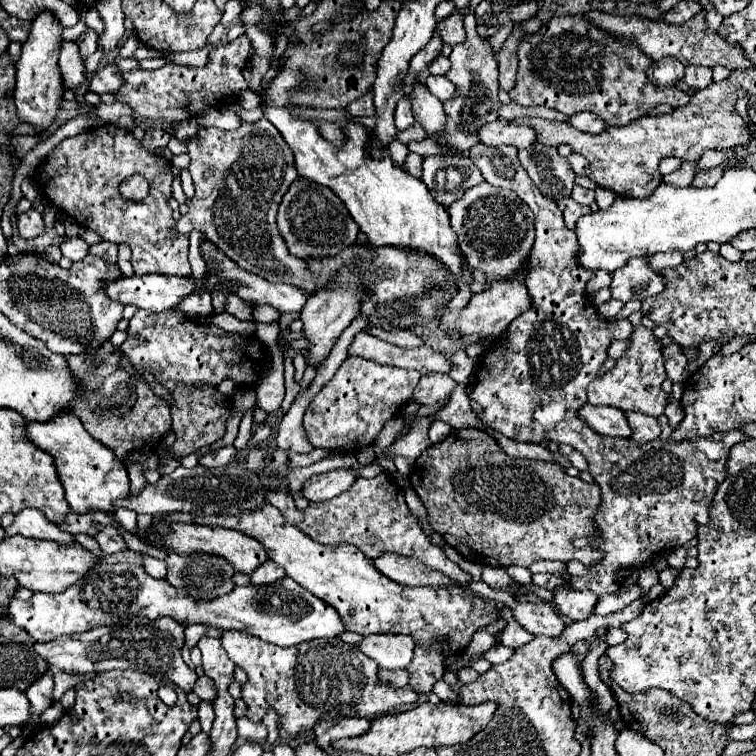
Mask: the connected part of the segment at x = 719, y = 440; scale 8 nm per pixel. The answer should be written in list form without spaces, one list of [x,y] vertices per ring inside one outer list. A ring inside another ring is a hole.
[[[474,145],[470,149],[470,159],[482,171],[484,179],[490,185],[514,191],[532,209],[536,217],[536,241],[532,247],[530,273],[524,279],[532,305],[526,313],[514,319],[512,325],[504,331],[504,335],[498,337],[482,353],[478,361],[478,371],[474,377],[474,389],[470,391],[468,397],[482,407],[482,413],[478,413],[478,419],[486,423],[488,427],[492,427],[494,431],[514,441],[566,443],[578,449],[588,459],[590,473],[602,491],[602,507],[596,515],[596,525],[604,539],[602,541],[604,559],[592,565],[592,573],[586,577],[570,577],[570,575],[564,575],[564,577],[570,579],[572,589],[580,589],[580,591],[588,589],[596,595],[614,593],[618,591],[616,573],[620,569],[640,567],[642,563],[648,563],[656,559],[658,555],[684,545],[686,541],[696,537],[696,531],[700,525],[710,523],[710,505],[712,505],[714,493],[726,477],[726,457],[736,443],[748,437],[742,431],[726,431],[726,433],[712,433],[710,437],[694,437],[686,441],[654,439],[648,443],[638,443],[632,437],[628,439],[626,437],[602,437],[594,433],[594,429],[590,429],[584,421],[580,421],[578,409],[586,403],[586,387],[598,377],[600,367],[608,359],[606,349],[610,341],[628,339],[634,329],[628,319],[618,321],[618,323],[608,323],[602,317],[598,317],[596,307],[592,305],[590,297],[586,295],[586,283],[590,277],[594,277],[594,271],[588,271],[576,263],[576,253],[578,253],[576,235],[564,225],[562,211],[558,209],[558,205],[546,199],[538,191],[538,187],[532,183],[532,179],[524,173],[524,167],[518,161],[516,149],[504,147],[504,145],[502,147]]]

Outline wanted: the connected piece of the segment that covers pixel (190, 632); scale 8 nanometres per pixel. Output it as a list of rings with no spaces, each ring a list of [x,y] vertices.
[[[190,625],[185,627],[185,643],[188,649],[192,649],[204,636],[208,627],[205,625]]]

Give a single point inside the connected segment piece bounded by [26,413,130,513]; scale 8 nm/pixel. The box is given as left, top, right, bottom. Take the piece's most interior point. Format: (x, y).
(92, 477)

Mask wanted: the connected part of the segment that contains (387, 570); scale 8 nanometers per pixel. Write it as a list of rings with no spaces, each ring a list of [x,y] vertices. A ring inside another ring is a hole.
[[[382,553],[382,557],[372,559],[374,567],[386,575],[388,579],[408,585],[408,587],[418,587],[418,585],[450,585],[450,579],[436,569],[430,569],[428,565],[422,565],[422,561],[414,557],[402,557],[396,553]]]

